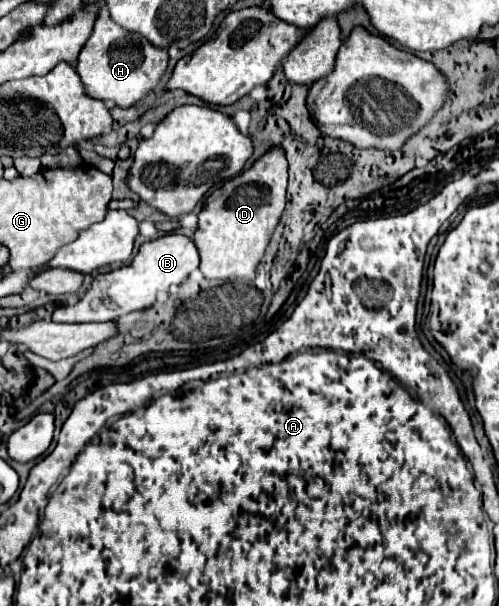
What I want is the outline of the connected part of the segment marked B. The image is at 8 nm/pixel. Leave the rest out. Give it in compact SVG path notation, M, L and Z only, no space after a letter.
M166 234L144 242L134 260L118 270L98 274L90 290L74 306L58 306L52 314L54 322L110 322L134 310L150 308L160 292L168 292L172 284L182 284L188 274L198 268L200 258L196 244L184 234Z

